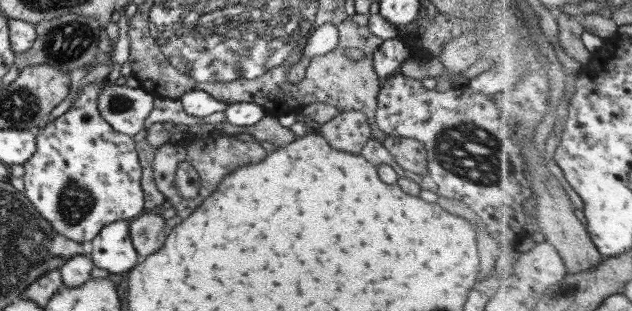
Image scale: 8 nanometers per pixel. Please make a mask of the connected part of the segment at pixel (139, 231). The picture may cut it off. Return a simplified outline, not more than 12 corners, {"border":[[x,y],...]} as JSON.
{"border":[[146,210],[129,225],[140,259],[165,243],[167,223]]}

